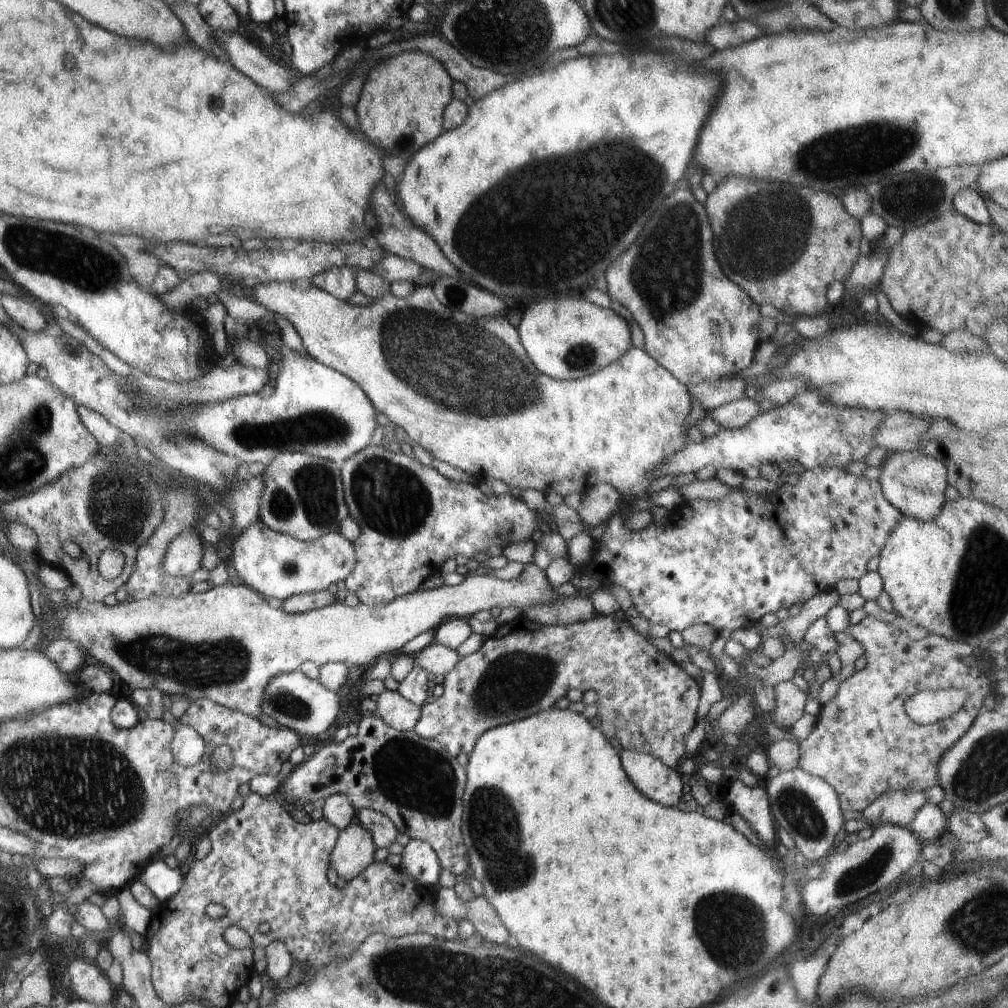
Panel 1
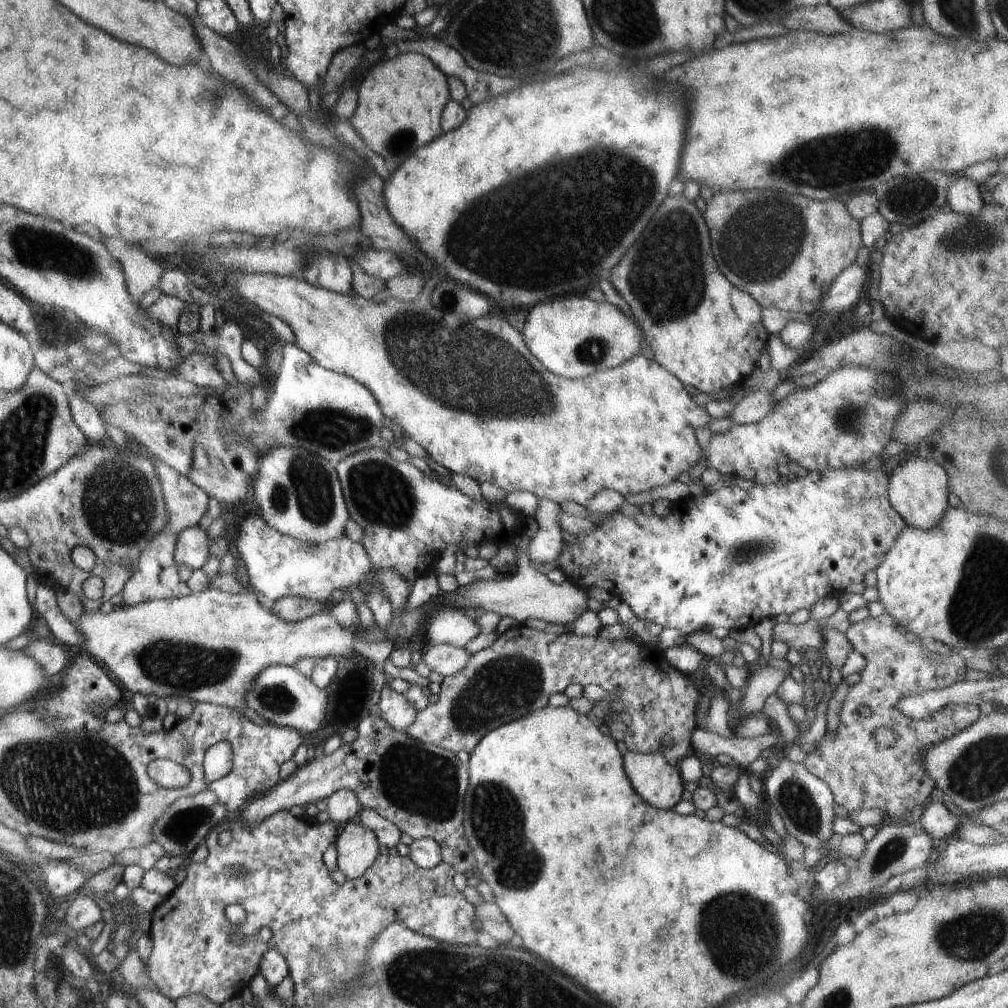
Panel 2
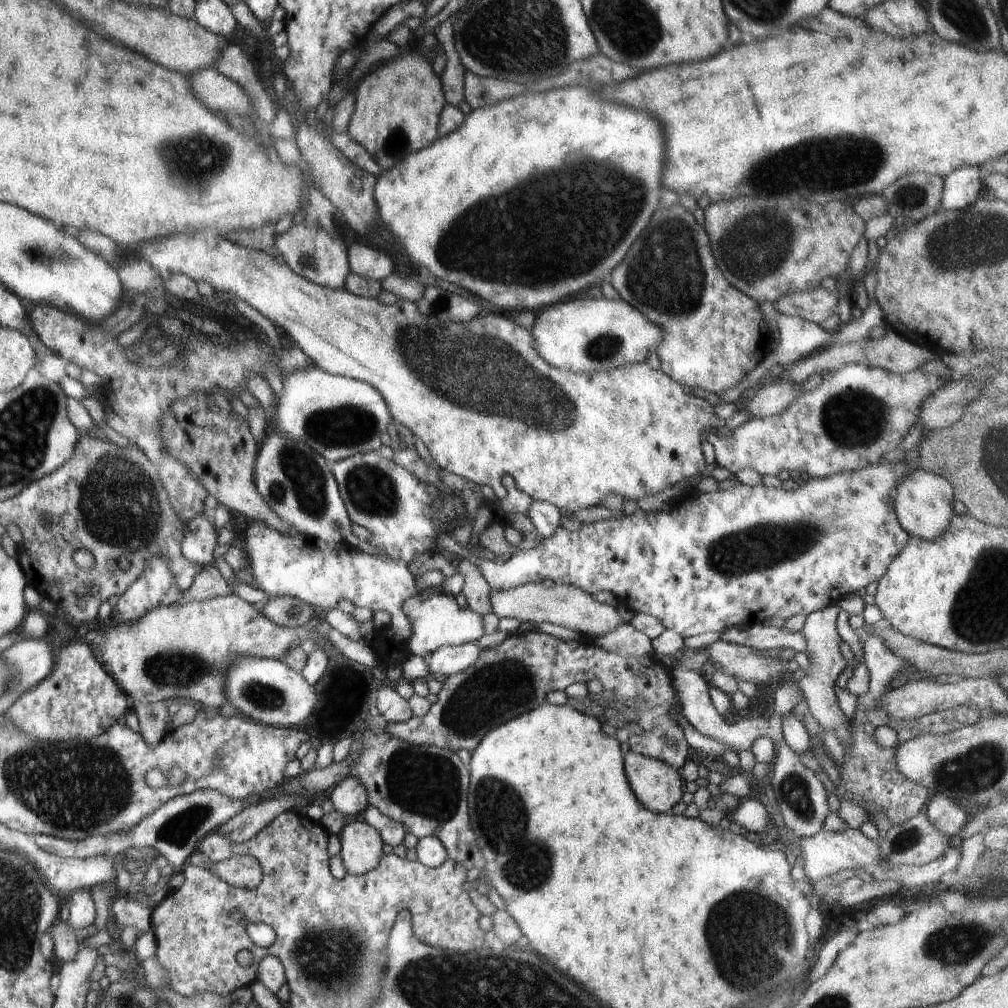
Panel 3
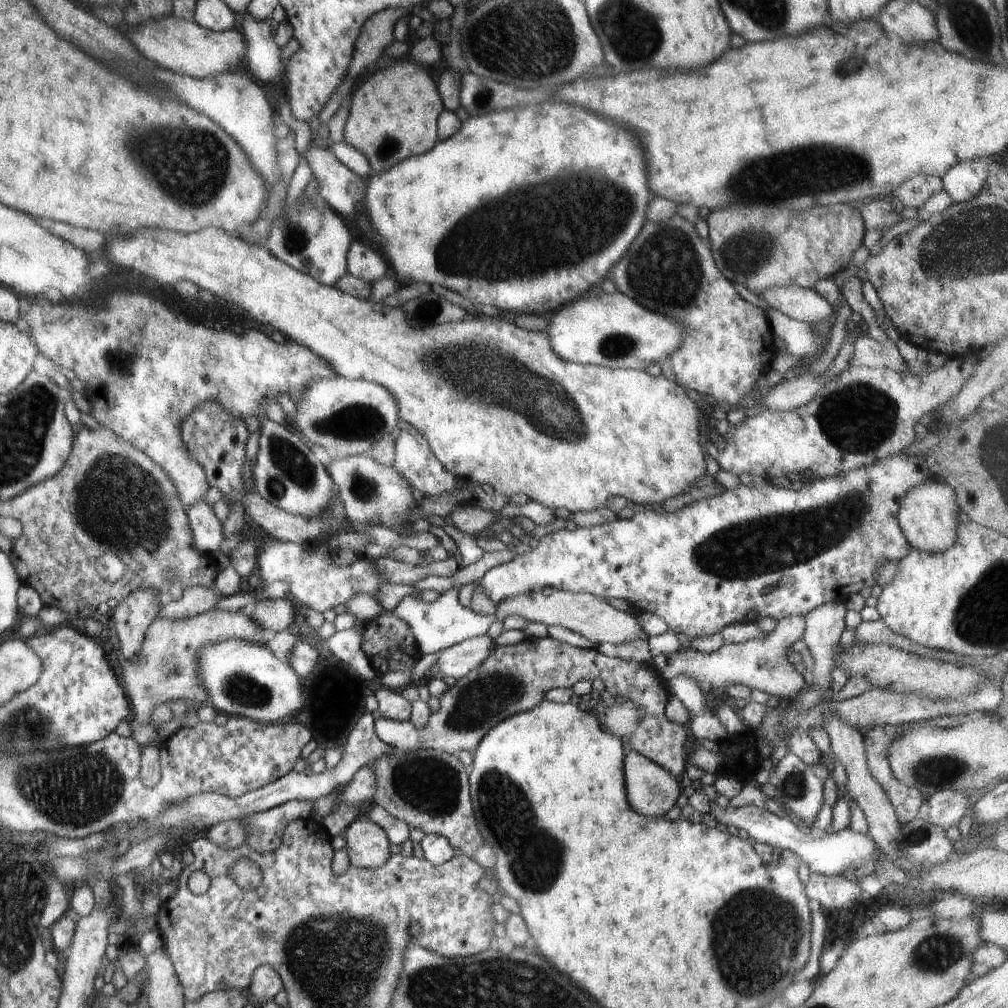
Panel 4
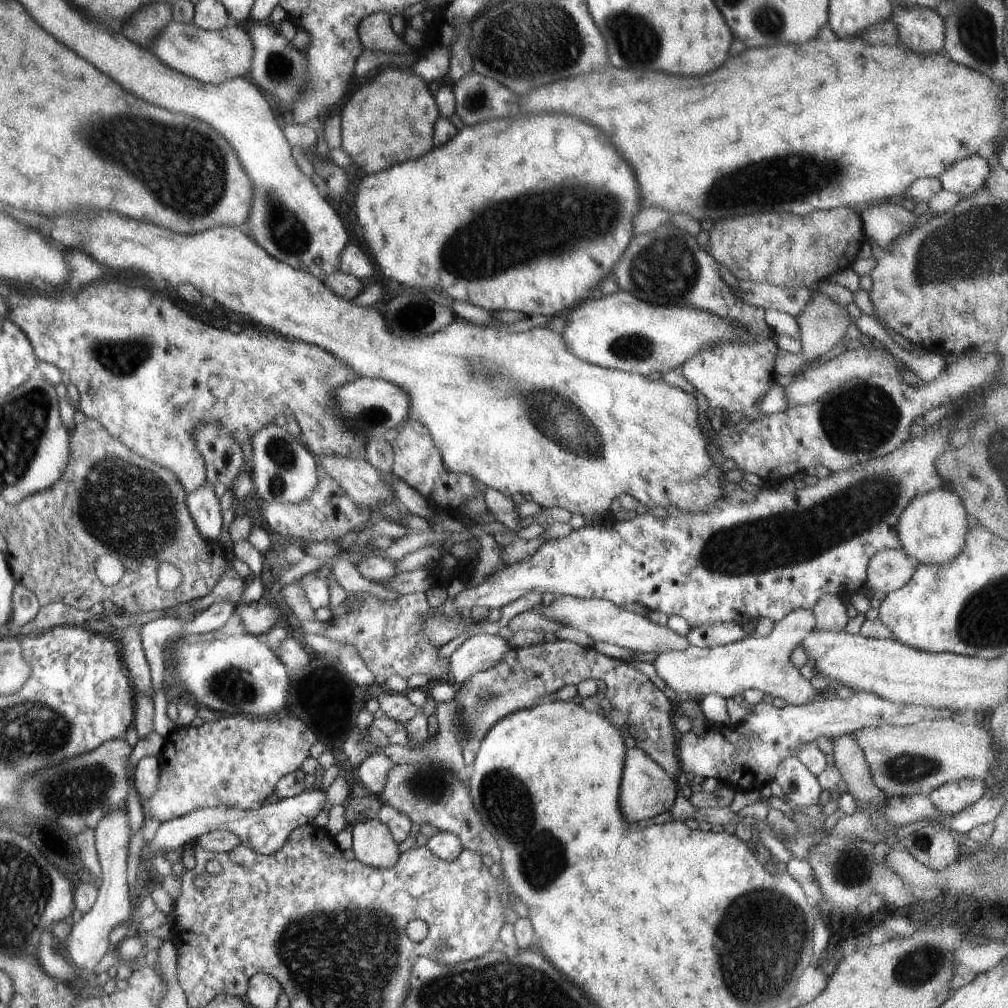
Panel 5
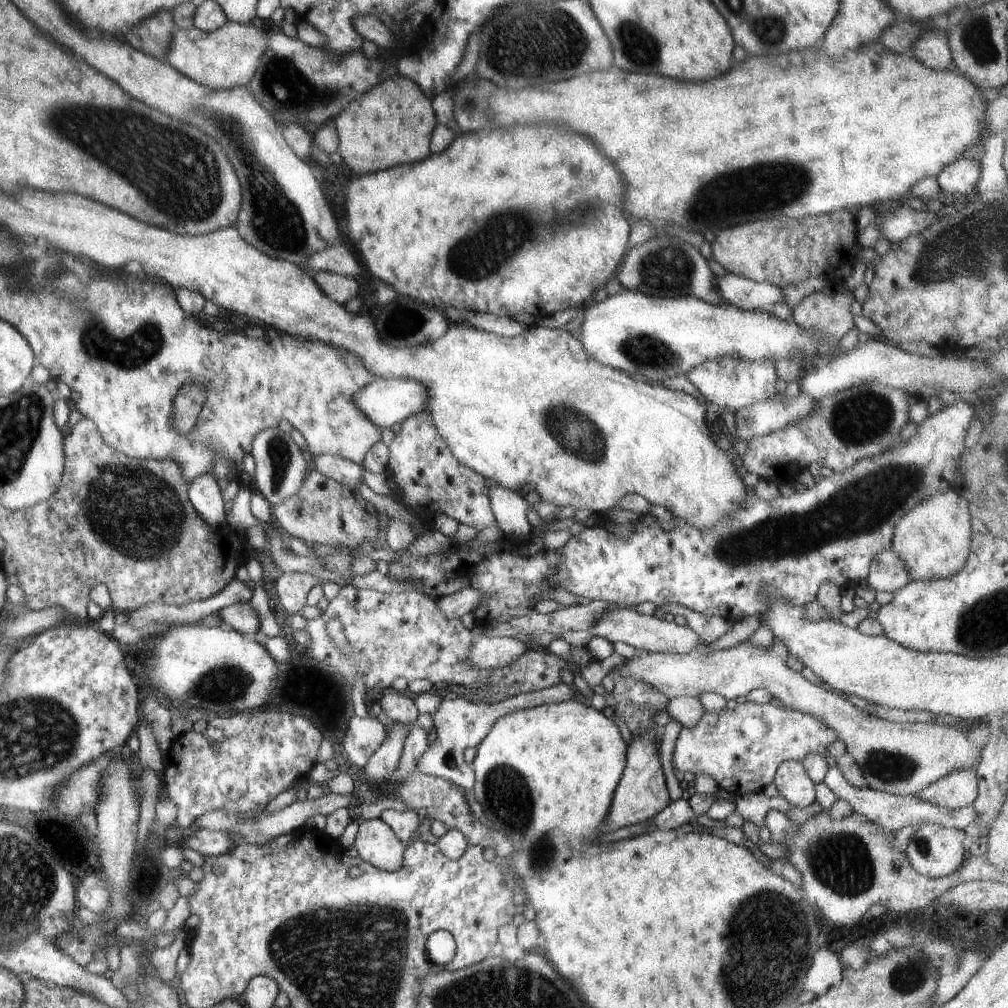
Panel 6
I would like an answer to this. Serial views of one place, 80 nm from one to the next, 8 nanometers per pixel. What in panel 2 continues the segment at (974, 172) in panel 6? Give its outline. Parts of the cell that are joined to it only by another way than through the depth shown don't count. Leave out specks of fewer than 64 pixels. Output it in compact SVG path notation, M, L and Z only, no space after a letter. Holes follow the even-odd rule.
M966 175L953 178L946 191L946 200L948 209L968 216L979 215L984 206L980 186Z

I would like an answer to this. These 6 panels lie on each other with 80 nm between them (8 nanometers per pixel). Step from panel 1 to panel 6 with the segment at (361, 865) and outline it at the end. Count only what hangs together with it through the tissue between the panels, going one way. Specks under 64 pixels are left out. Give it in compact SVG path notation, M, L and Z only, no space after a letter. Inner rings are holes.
M381 818L358 820L358 833L353 847L358 857L380 870L394 872L402 866L405 844Z

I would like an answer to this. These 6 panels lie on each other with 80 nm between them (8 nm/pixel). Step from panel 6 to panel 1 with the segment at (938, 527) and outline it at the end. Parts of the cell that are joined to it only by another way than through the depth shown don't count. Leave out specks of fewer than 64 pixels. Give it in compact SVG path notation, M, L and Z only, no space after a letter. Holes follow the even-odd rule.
M919 448L912 451L890 453L881 465L878 484L892 506L896 506L904 516L910 516L922 522L930 522L942 510L945 504L945 491L948 487L947 469L944 462L924 454Z

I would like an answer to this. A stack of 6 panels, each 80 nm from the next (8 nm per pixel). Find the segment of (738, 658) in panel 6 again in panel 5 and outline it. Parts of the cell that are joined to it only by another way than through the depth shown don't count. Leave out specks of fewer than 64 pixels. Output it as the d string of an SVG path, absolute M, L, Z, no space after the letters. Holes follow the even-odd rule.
M796 610L788 614L774 626L766 638L747 637L728 645L714 648L698 648L689 646L684 651L661 653L652 664L656 674L679 698L687 697L699 701L705 695L716 694L724 699L744 690L760 690L764 695L774 697L778 704L797 706L815 704L821 699L830 698L825 693L814 689L806 678L802 678L790 657L792 652L803 644L804 638L816 628L816 618L812 610ZM941 719L936 721L924 721L910 726L870 726L860 728L852 733L854 740L862 746L862 752L866 756L866 762L870 766L870 774L874 784L878 784L880 790L892 797L902 797L905 795L929 795L930 792L950 784L950 782L960 782L960 780L984 781L986 774L1002 762L1002 746L994 746L994 734L990 728L984 728L981 720L976 723L960 723L953 719Z

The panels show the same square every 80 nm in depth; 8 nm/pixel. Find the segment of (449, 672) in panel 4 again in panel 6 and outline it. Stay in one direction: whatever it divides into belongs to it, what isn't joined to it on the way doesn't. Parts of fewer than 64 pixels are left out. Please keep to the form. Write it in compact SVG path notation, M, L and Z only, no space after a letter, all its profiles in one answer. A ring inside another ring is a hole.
M480 636L470 648L470 664L478 670L490 671L508 666L529 648L512 637Z

